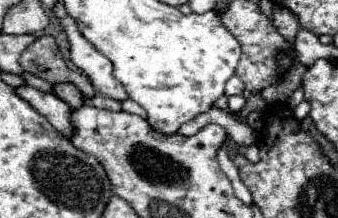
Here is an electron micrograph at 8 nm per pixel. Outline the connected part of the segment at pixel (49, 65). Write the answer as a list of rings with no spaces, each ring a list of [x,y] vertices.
[[[43,36],[43,38],[35,40],[31,46],[27,46],[25,52],[21,54],[19,64],[23,70],[27,70],[51,84],[69,82],[69,84],[75,84],[85,98],[95,96],[95,88],[91,86],[87,76],[83,76],[81,72],[71,70],[67,66],[67,62],[57,52],[55,40],[51,36]]]

